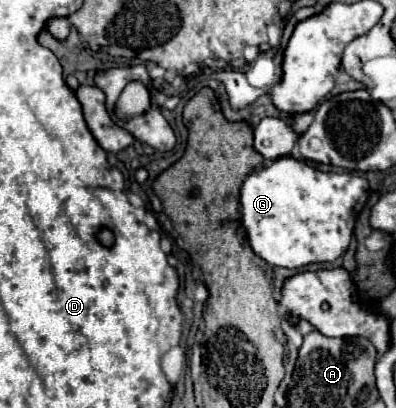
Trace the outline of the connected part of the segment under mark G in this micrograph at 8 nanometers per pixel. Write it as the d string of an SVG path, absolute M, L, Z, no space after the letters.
M282 157L244 179L242 223L254 253L272 267L300 269L310 263L332 263L348 249L356 217L368 197L370 185L360 175L324 173L308 163Z

